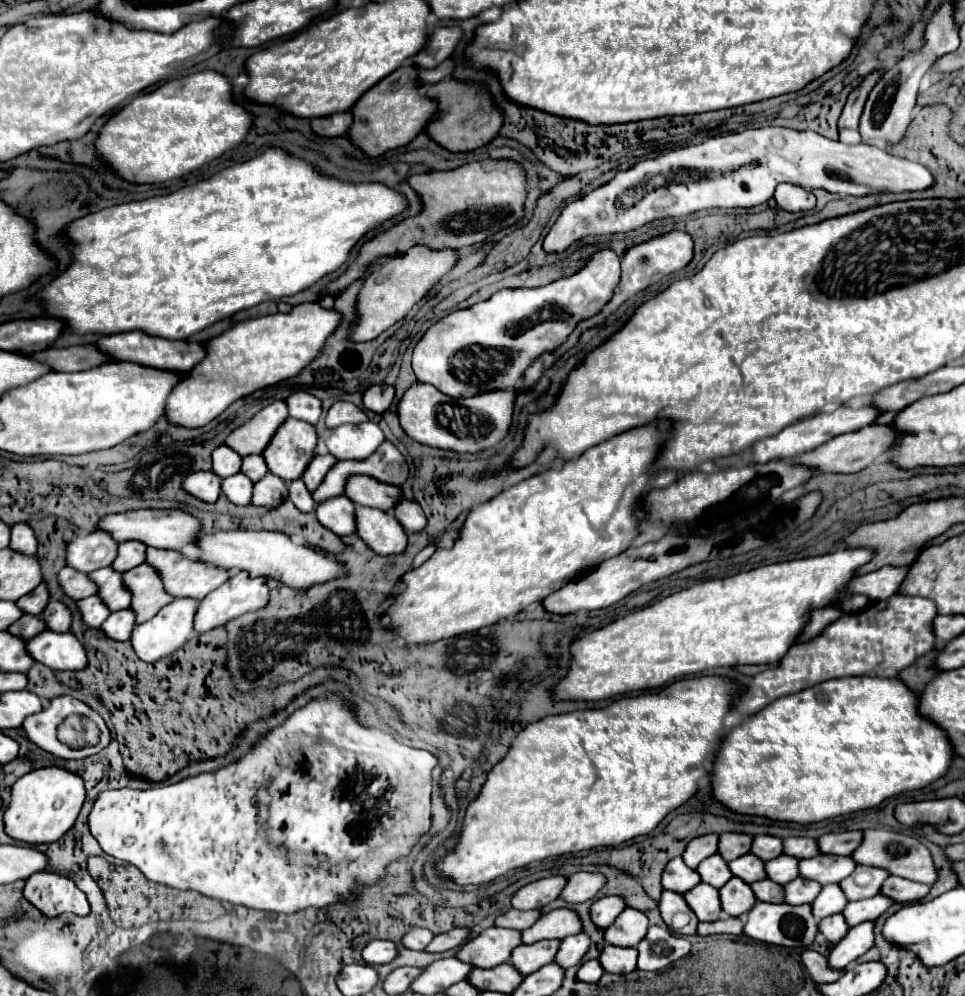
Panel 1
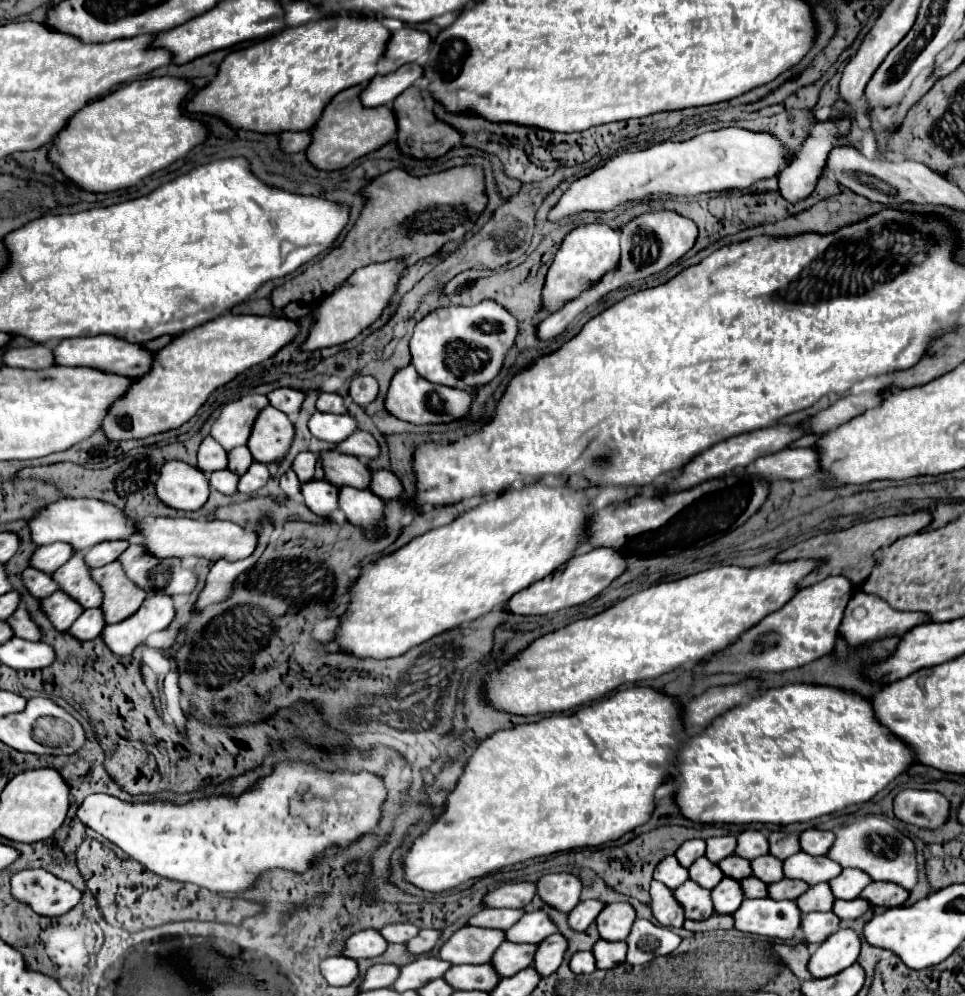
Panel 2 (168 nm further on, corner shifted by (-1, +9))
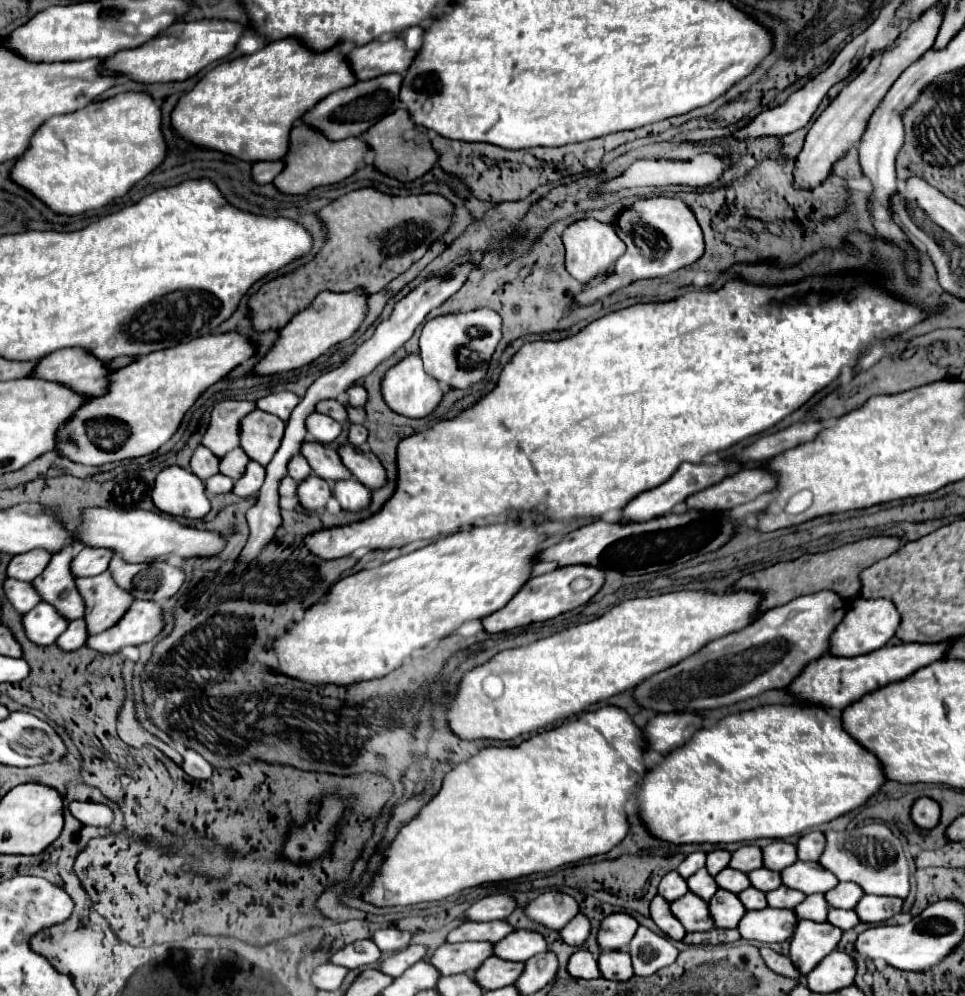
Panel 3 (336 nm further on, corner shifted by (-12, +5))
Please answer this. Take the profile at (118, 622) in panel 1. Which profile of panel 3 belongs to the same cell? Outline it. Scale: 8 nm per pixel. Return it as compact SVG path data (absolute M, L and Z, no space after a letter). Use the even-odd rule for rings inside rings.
M75 620L75 622L69 622L67 630L55 640L55 644L61 650L77 650L85 646L85 640L87 640L87 630L83 626L83 620Z

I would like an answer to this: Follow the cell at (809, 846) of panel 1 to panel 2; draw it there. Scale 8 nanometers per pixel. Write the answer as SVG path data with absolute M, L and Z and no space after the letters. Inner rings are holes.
M778 830L778 832L772 832L768 840L770 840L770 854L776 856L776 858L780 858L780 860L786 860L788 856L800 852L798 834Z

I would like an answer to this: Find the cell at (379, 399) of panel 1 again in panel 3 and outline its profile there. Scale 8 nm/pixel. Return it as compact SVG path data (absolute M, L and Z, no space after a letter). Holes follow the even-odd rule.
M353 384L347 388L347 394L349 394L349 404L351 406L363 406L367 402L367 390L359 384Z

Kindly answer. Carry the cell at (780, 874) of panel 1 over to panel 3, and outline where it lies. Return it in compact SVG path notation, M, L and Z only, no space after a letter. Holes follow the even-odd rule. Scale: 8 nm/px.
M759 868L759 870L753 870L751 874L747 874L749 880L751 880L751 886L755 886L757 890L763 890L763 892L771 892L775 888L781 886L781 878L779 878L779 872L773 872L773 870L765 870L765 868Z

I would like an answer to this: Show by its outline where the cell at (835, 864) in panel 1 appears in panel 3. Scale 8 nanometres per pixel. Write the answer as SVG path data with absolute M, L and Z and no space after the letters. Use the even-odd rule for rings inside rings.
M795 862L787 866L787 870L781 870L781 882L787 888L799 890L803 894L825 894L827 890L837 886L837 878L823 870L817 862Z

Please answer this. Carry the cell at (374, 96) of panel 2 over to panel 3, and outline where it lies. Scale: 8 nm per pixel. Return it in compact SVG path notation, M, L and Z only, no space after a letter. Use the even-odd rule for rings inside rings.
M385 74L385 76L365 80L365 82L355 82L355 86L347 86L335 94L329 94L327 98L323 98L319 104L315 104L311 110L307 110L301 120L307 126L311 126L313 130L327 136L327 140L331 140L331 142L345 140L351 136L361 136L377 120L381 120L383 116L401 108L399 86L401 86L399 74Z

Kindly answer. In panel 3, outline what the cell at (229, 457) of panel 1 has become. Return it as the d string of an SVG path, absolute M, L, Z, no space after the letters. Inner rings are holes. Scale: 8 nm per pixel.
M197 446L193 450L189 466L191 466L191 472L201 480L207 480L219 474L219 458L215 458L205 446Z

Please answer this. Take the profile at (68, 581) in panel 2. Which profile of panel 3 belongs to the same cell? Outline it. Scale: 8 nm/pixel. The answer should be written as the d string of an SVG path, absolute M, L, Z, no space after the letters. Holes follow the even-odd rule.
M73 546L53 552L47 568L31 582L39 598L51 604L65 620L83 618L83 600L75 590L75 578L67 570L73 554Z

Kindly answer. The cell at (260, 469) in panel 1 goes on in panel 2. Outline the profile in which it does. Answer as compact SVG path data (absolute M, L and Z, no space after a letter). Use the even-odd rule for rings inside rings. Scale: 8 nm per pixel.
M238 446L236 450L230 450L230 452L228 452L228 460L230 460L228 470L232 470L232 472L238 474L238 476L244 474L244 472L252 466L252 462L254 462L248 446Z

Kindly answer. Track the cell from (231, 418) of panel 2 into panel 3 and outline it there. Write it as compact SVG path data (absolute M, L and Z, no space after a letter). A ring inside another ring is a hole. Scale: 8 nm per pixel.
M225 400L217 402L211 410L211 420L201 444L209 448L217 458L227 454L227 450L239 448L239 420L253 412L255 404L245 400Z

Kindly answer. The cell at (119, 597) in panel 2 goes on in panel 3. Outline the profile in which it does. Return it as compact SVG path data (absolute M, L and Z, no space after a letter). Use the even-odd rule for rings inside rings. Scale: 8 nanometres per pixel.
M107 572L91 578L77 578L75 586L85 604L83 620L89 634L97 634L113 626L135 600L131 594L127 594L127 590L119 590Z

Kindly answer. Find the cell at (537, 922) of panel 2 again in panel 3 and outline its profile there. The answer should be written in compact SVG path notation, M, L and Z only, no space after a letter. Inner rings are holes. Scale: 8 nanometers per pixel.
M513 930L493 946L493 956L509 962L527 962L539 952L547 952L547 944L541 934L531 930Z

